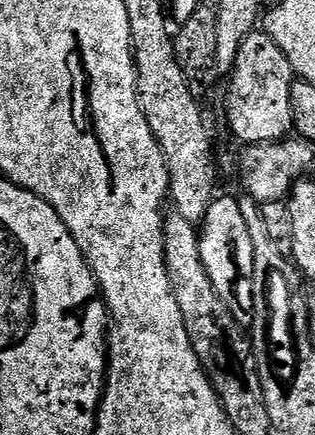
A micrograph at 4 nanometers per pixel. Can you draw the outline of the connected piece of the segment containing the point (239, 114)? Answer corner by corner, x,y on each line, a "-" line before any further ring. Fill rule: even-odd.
256,29
245,37
241,49
237,53
233,64
235,72
231,75
231,84
227,87
227,123
231,126
231,131
240,139
240,144
250,145
253,143
277,143
292,134
293,128
293,85
296,81
296,73
289,63
289,57
273,41
273,37
268,35
266,30

